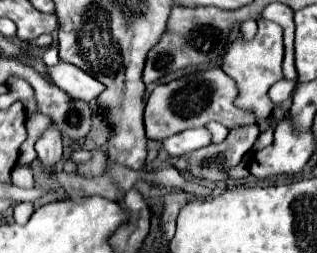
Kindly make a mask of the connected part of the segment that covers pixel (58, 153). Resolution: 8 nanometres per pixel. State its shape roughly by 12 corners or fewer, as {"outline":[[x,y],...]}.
{"outline":[[57,125],[37,141],[39,161],[45,173],[63,157]]}

